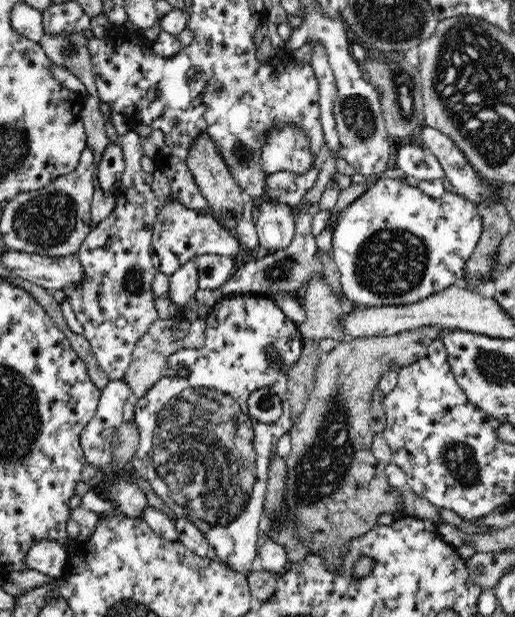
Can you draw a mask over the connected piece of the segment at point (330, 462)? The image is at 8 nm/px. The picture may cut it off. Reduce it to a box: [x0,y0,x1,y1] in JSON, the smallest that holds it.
[259,326,445,574]

